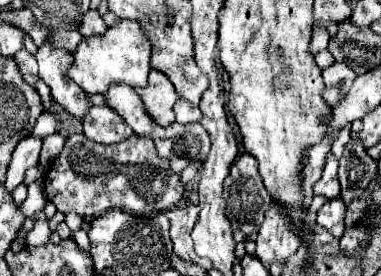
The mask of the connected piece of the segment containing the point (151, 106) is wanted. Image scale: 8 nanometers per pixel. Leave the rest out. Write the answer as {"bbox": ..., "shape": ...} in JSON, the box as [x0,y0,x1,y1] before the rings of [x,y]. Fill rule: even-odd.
{"bbox":[134,71,178,127],"shape":[[[150,71],[148,85],[146,87],[134,87],[134,91],[142,99],[144,109],[154,119],[154,123],[158,123],[162,127],[174,123],[172,105],[176,103],[178,95],[174,93],[174,87],[170,85],[170,79],[166,79],[164,73]]]}

